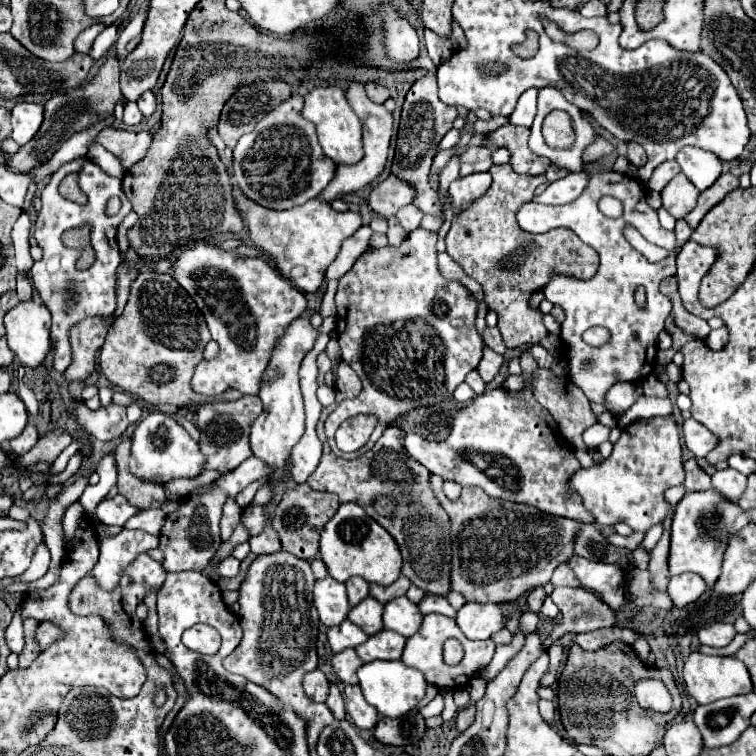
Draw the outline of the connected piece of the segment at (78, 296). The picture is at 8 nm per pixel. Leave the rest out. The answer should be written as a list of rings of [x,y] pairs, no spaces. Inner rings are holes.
[[[85,156],[63,164],[53,174],[49,184],[45,186],[43,194],[41,194],[41,200],[43,200],[43,206],[37,214],[33,236],[43,250],[43,258],[39,262],[35,262],[33,268],[31,268],[31,284],[35,286],[43,304],[49,308],[49,312],[53,316],[53,326],[51,326],[53,370],[63,372],[69,366],[69,360],[71,360],[69,330],[87,316],[113,314],[113,310],[115,310],[115,304],[117,304],[115,302],[115,276],[117,276],[117,266],[121,264],[121,252],[119,252],[119,246],[117,246],[117,240],[115,240],[115,232],[117,232],[117,226],[123,222],[123,218],[129,212],[133,212],[133,206],[131,206],[131,202],[125,200],[121,180],[109,178],[95,162],[91,162]],[[71,172],[79,174],[79,186],[89,198],[89,202],[85,206],[79,206],[71,200],[65,200],[57,190],[59,182]],[[111,196],[119,196],[123,200],[123,206],[121,206],[117,216],[107,216],[107,212],[105,212],[107,200]],[[85,224],[91,226],[91,246],[95,250],[95,262],[87,270],[77,270],[75,268],[77,256],[71,254],[71,250],[63,246],[61,234],[69,228],[79,228],[79,226],[85,226]]]

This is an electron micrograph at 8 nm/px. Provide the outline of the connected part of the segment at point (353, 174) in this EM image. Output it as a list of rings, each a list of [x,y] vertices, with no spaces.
[[[351,80],[349,86],[347,86],[346,97],[347,102],[351,104],[351,108],[355,110],[355,114],[359,114],[359,120],[363,124],[363,160],[359,160],[355,166],[337,166],[335,168],[335,176],[333,176],[331,184],[327,184],[327,188],[319,194],[319,198],[325,200],[325,202],[333,202],[335,198],[339,198],[343,194],[357,192],[363,186],[367,186],[369,182],[373,182],[385,168],[387,150],[389,150],[391,136],[393,136],[393,116],[391,116],[391,112],[387,112],[381,104],[373,104],[367,98],[364,85],[361,82]]]

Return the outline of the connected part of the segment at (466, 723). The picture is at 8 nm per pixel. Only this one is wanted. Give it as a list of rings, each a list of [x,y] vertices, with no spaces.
[[[469,706],[469,708],[463,708],[459,710],[459,714],[455,716],[455,722],[457,722],[457,730],[463,732],[471,726],[471,722],[475,720],[475,706]]]

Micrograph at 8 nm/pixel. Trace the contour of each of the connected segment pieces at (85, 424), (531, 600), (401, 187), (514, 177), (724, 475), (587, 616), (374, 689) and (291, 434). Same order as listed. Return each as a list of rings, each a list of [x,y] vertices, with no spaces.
[[[75,400],[71,406],[71,414],[75,416],[77,424],[87,434],[91,434],[103,442],[123,436],[127,426],[129,426],[127,408],[117,406],[117,404],[109,404],[109,406],[97,408],[97,410],[89,410],[83,402]]]
[[[537,586],[535,590],[531,590],[531,592],[527,594],[527,604],[529,604],[529,608],[531,608],[533,612],[539,612],[539,608],[541,608],[541,604],[543,604],[545,598],[547,598],[545,590],[543,590],[541,586]]]
[[[389,176],[387,180],[379,182],[371,190],[371,194],[369,194],[369,206],[371,206],[373,212],[389,218],[389,216],[397,214],[397,210],[401,206],[411,204],[413,196],[415,196],[415,190],[407,182]]]
[[[499,164],[491,168],[491,176],[493,184],[487,194],[483,194],[483,198],[473,202],[459,218],[453,220],[451,230],[445,236],[447,254],[465,270],[469,278],[481,284],[487,308],[499,318],[497,326],[507,348],[541,344],[549,332],[541,322],[543,314],[529,306],[529,296],[541,290],[555,272],[577,278],[593,278],[599,266],[599,256],[567,228],[531,234],[517,224],[519,206],[533,198],[535,188],[547,180],[545,174],[517,174],[509,164]]]
[[[733,468],[717,470],[713,474],[713,488],[719,490],[719,494],[723,494],[723,498],[729,498],[729,502],[737,504],[739,496],[747,488],[747,476]]]
[[[555,588],[551,592],[551,600],[559,606],[563,620],[542,642],[545,651],[567,632],[591,632],[615,624],[615,614],[611,608],[587,588]]]
[[[401,660],[367,662],[357,670],[357,676],[365,700],[371,706],[375,706],[381,716],[389,716],[389,718],[403,716],[405,712],[413,710],[419,704],[419,700],[425,696],[425,686],[427,686],[425,676],[415,668],[407,668]]]
[[[295,318],[289,324],[279,346],[273,350],[269,368],[265,372],[265,382],[259,392],[259,396],[263,400],[263,412],[251,426],[251,450],[253,450],[253,456],[257,456],[259,460],[263,460],[267,466],[273,468],[273,472],[269,476],[265,476],[267,484],[271,484],[271,486],[279,484],[281,478],[285,476],[287,458],[291,456],[293,446],[303,436],[305,414],[303,414],[303,400],[301,400],[297,372],[299,372],[303,356],[313,348],[315,338],[319,338],[319,330],[315,330],[307,318]]]

